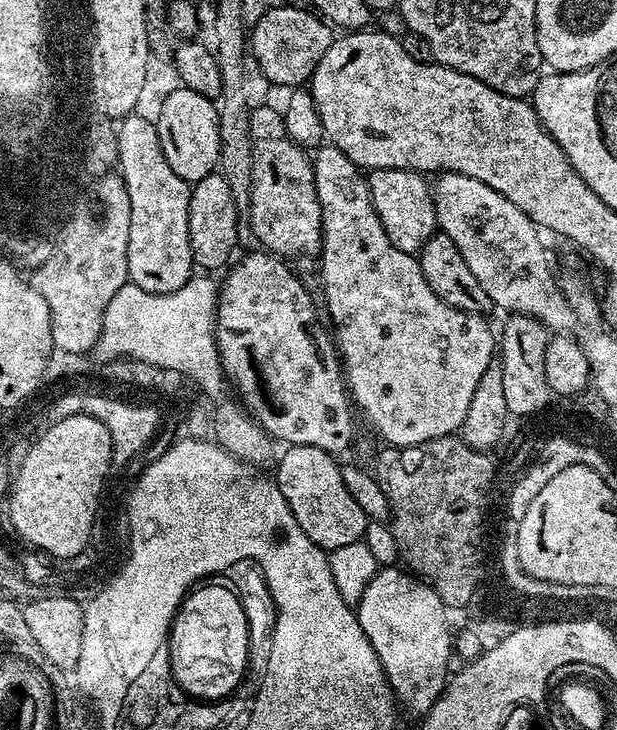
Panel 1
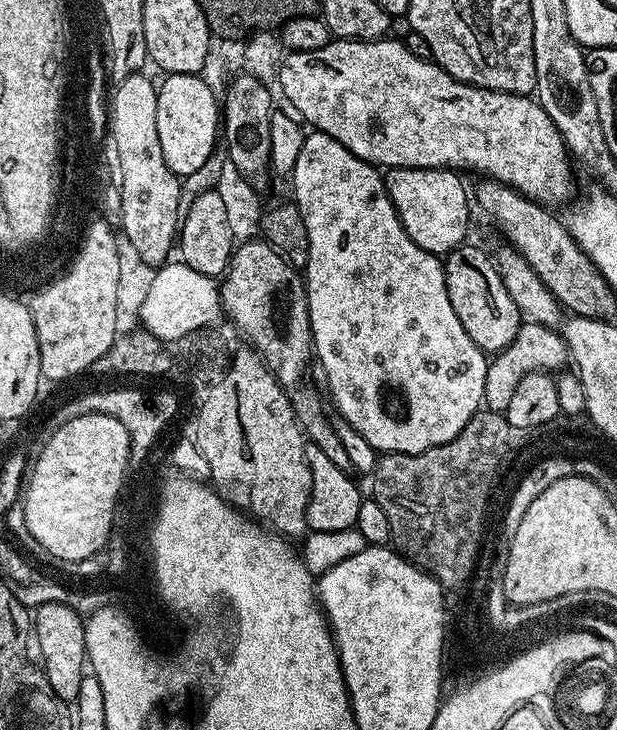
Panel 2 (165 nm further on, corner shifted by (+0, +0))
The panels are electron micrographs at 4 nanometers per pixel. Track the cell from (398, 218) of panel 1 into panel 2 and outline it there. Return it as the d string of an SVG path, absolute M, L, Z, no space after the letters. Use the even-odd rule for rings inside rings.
M390 168L383 173L384 185L388 191L390 202L410 238L422 250L441 258L453 252L465 243L468 232L468 204L470 208L470 192L464 189L455 171L447 168Z

